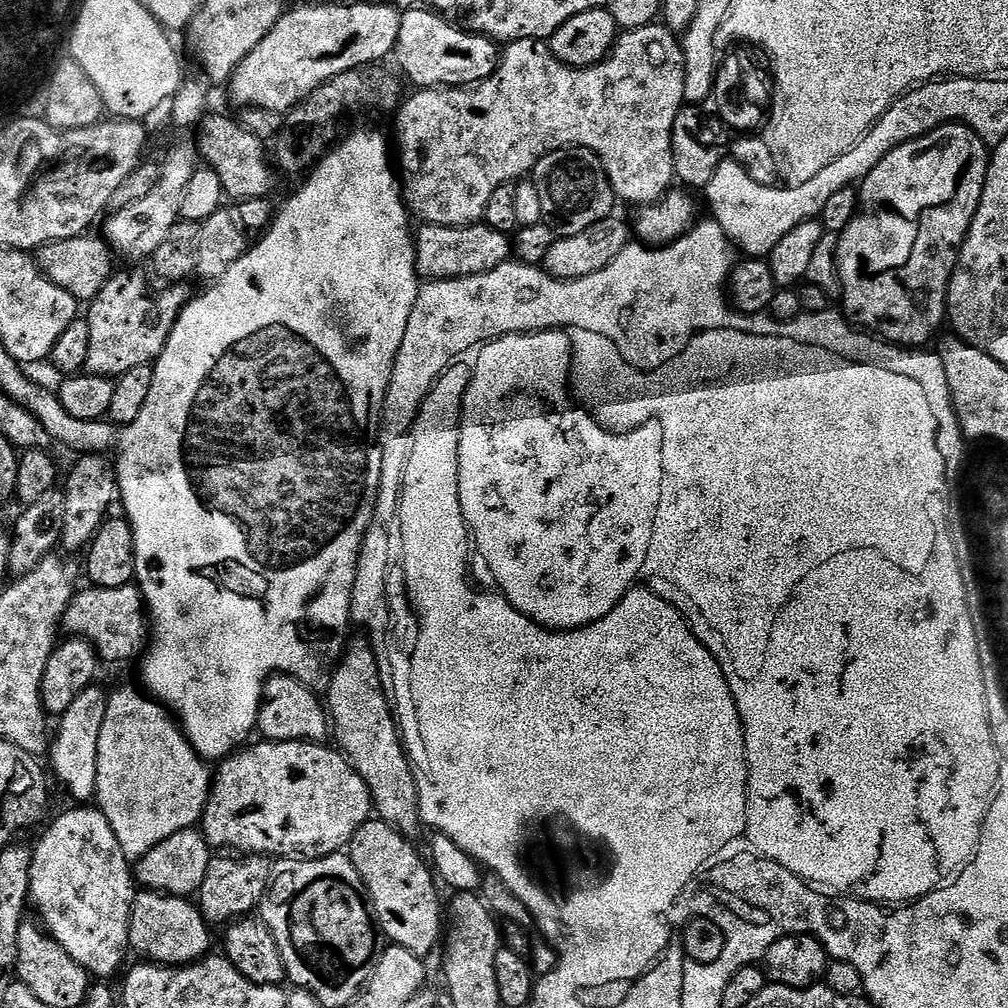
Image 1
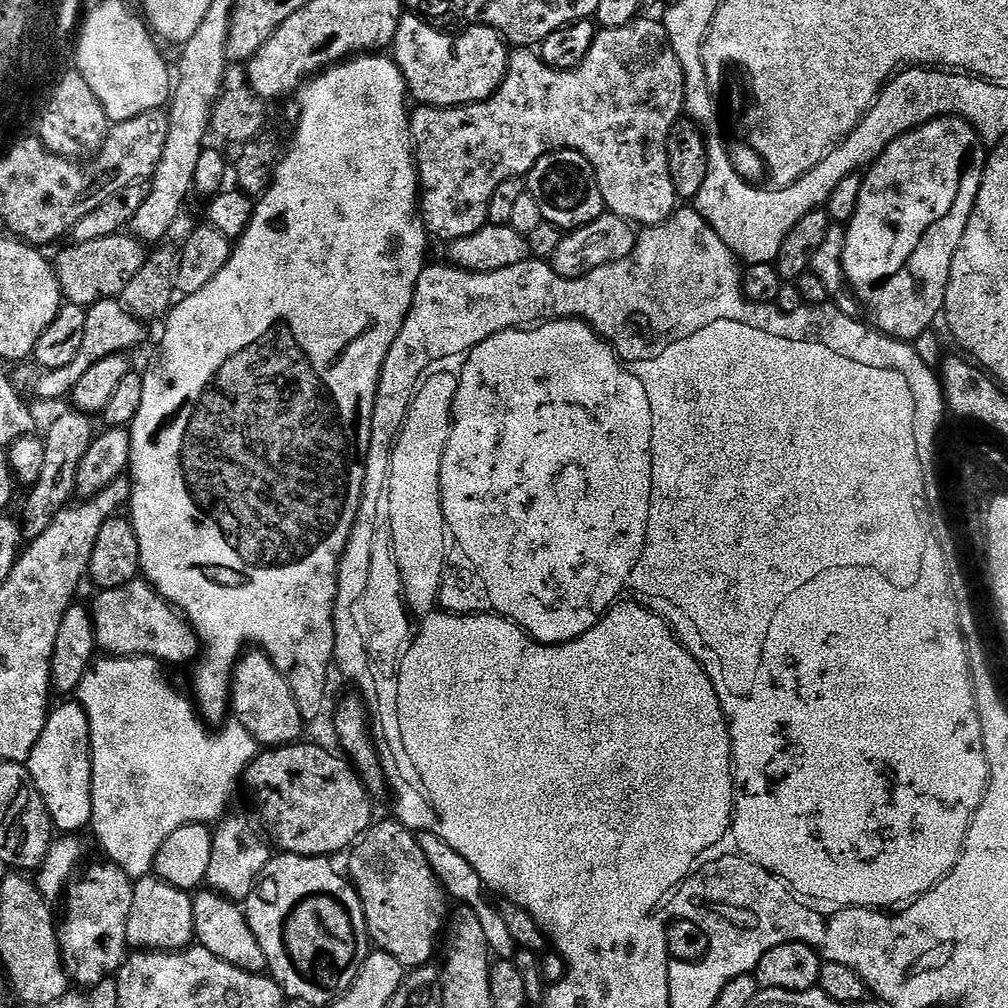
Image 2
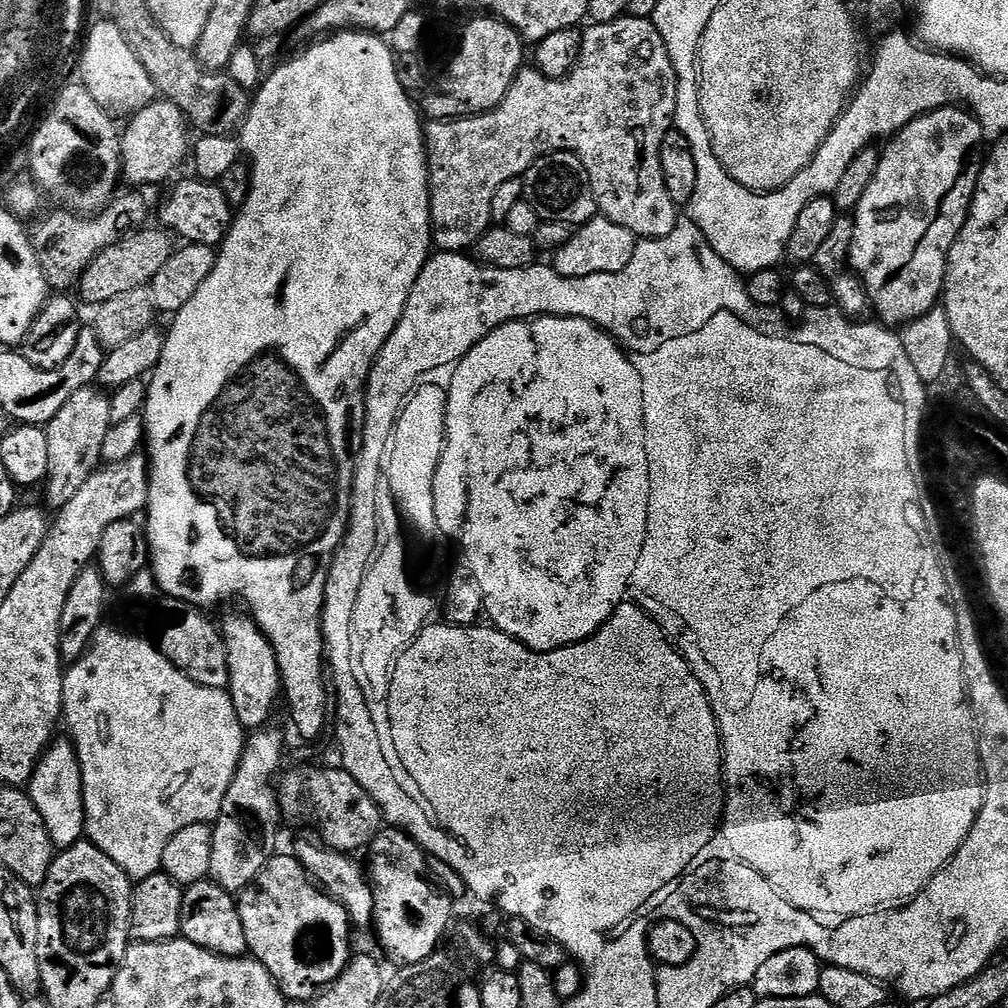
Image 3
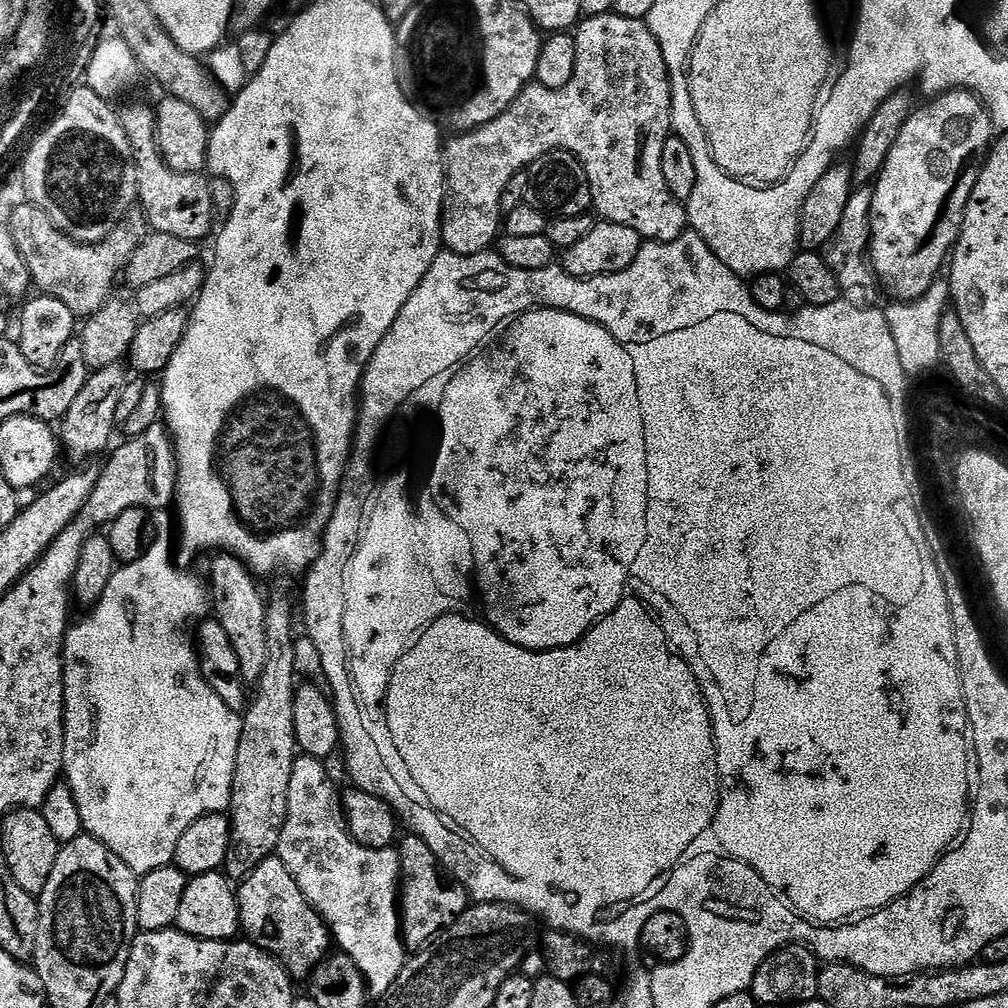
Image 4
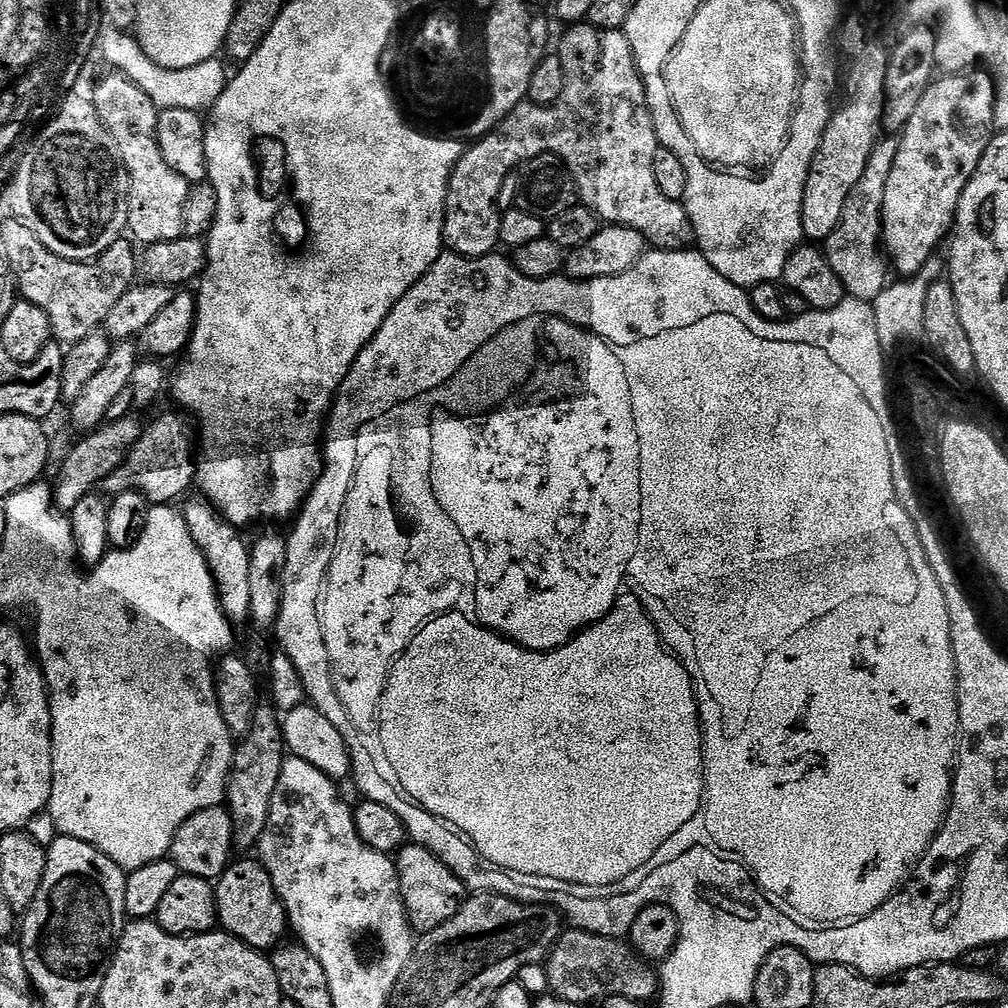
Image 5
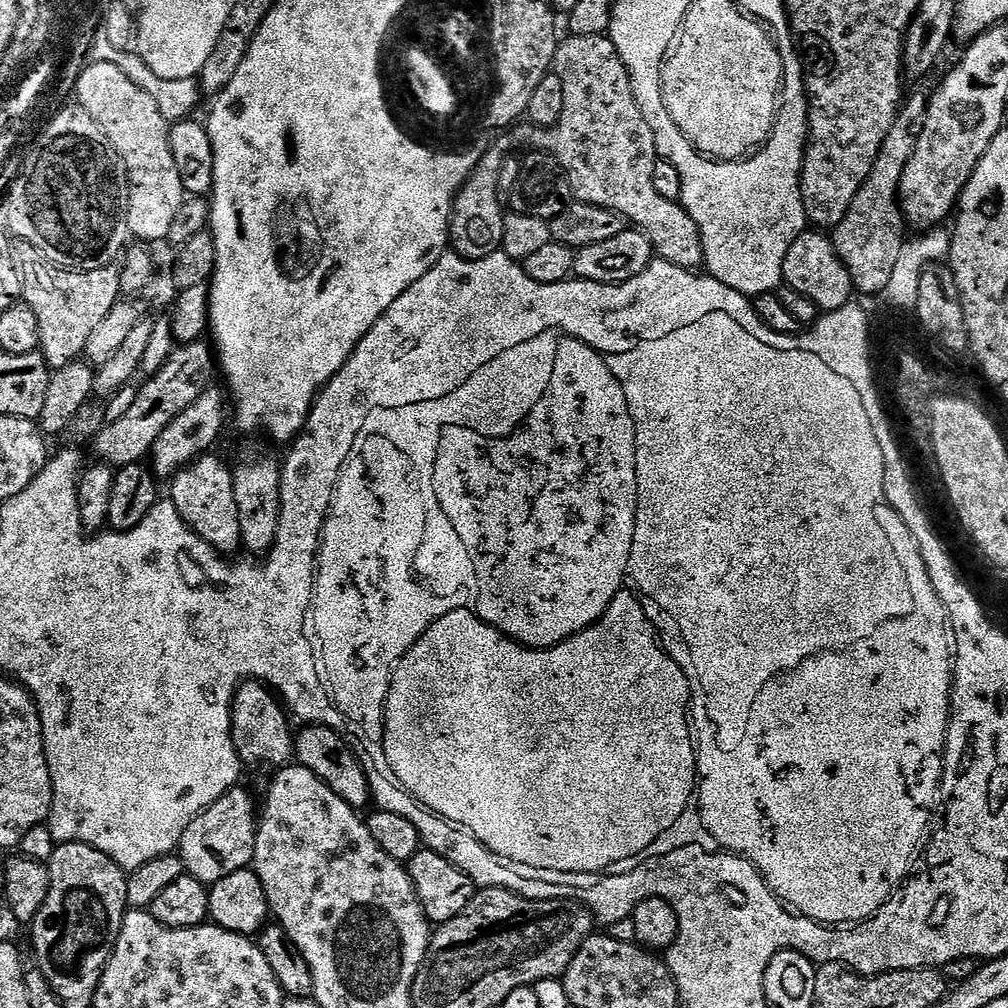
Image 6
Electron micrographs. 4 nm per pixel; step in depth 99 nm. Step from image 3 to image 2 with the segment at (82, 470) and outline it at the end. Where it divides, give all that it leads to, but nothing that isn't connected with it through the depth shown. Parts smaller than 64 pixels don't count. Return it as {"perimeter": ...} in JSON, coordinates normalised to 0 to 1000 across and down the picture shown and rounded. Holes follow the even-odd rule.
{"perimeter":[[[68,407],[63,409],[48,425],[48,430],[42,433],[44,438],[44,453],[42,454],[42,470],[38,470],[38,478],[31,481],[28,497],[24,500],[24,516],[22,515],[22,532],[25,537],[31,538],[46,526],[50,526],[50,518],[61,506],[68,503],[69,497],[75,492],[75,475],[77,474],[77,462],[81,462],[81,454],[85,454],[85,446],[89,446],[93,434],[91,427],[92,414],[83,409]]]}

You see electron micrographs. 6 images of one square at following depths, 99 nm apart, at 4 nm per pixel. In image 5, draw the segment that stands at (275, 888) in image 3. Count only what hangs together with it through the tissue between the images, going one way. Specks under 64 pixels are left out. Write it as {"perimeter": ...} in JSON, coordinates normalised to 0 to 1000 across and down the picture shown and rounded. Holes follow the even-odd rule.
{"perimeter":[[[257,852],[237,853],[227,857],[213,878],[217,916],[249,940],[269,942],[283,932],[282,921],[284,925],[287,920],[286,907],[266,872],[266,864]]]}

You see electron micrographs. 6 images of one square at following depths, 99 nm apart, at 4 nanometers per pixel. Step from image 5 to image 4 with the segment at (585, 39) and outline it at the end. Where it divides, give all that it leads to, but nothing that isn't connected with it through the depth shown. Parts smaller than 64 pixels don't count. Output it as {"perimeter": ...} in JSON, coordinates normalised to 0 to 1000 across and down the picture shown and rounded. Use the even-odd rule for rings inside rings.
{"perimeter":[[[612,14],[584,16],[570,25],[569,35],[569,77],[558,89],[542,89],[529,81],[490,121],[482,121],[482,125],[469,131],[449,134],[449,139],[439,144],[440,204],[437,208],[437,237],[443,249],[455,254],[485,249],[498,230],[496,197],[504,182],[543,151],[563,151],[579,166],[587,186],[587,206],[595,209],[599,218],[625,224],[640,239],[653,242],[672,238],[684,225],[680,203],[665,192],[657,177],[657,149],[667,131],[669,80],[663,74],[653,42],[642,23]]]}

